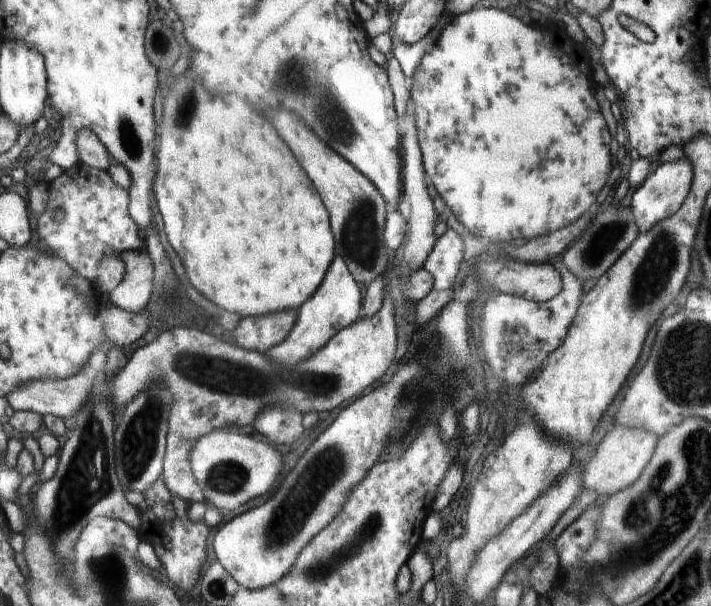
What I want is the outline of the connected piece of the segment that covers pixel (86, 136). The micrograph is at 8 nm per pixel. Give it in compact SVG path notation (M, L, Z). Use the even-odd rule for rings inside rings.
M83 128L80 131L78 146L81 161L83 161L84 164L102 170L110 170L110 167L116 163L110 149L92 129Z

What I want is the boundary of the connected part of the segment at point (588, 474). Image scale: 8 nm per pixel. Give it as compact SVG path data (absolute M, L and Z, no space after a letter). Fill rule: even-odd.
M611 426L586 466L583 480L586 488L592 488L600 496L610 496L630 487L652 458L658 439L654 434L636 426Z

